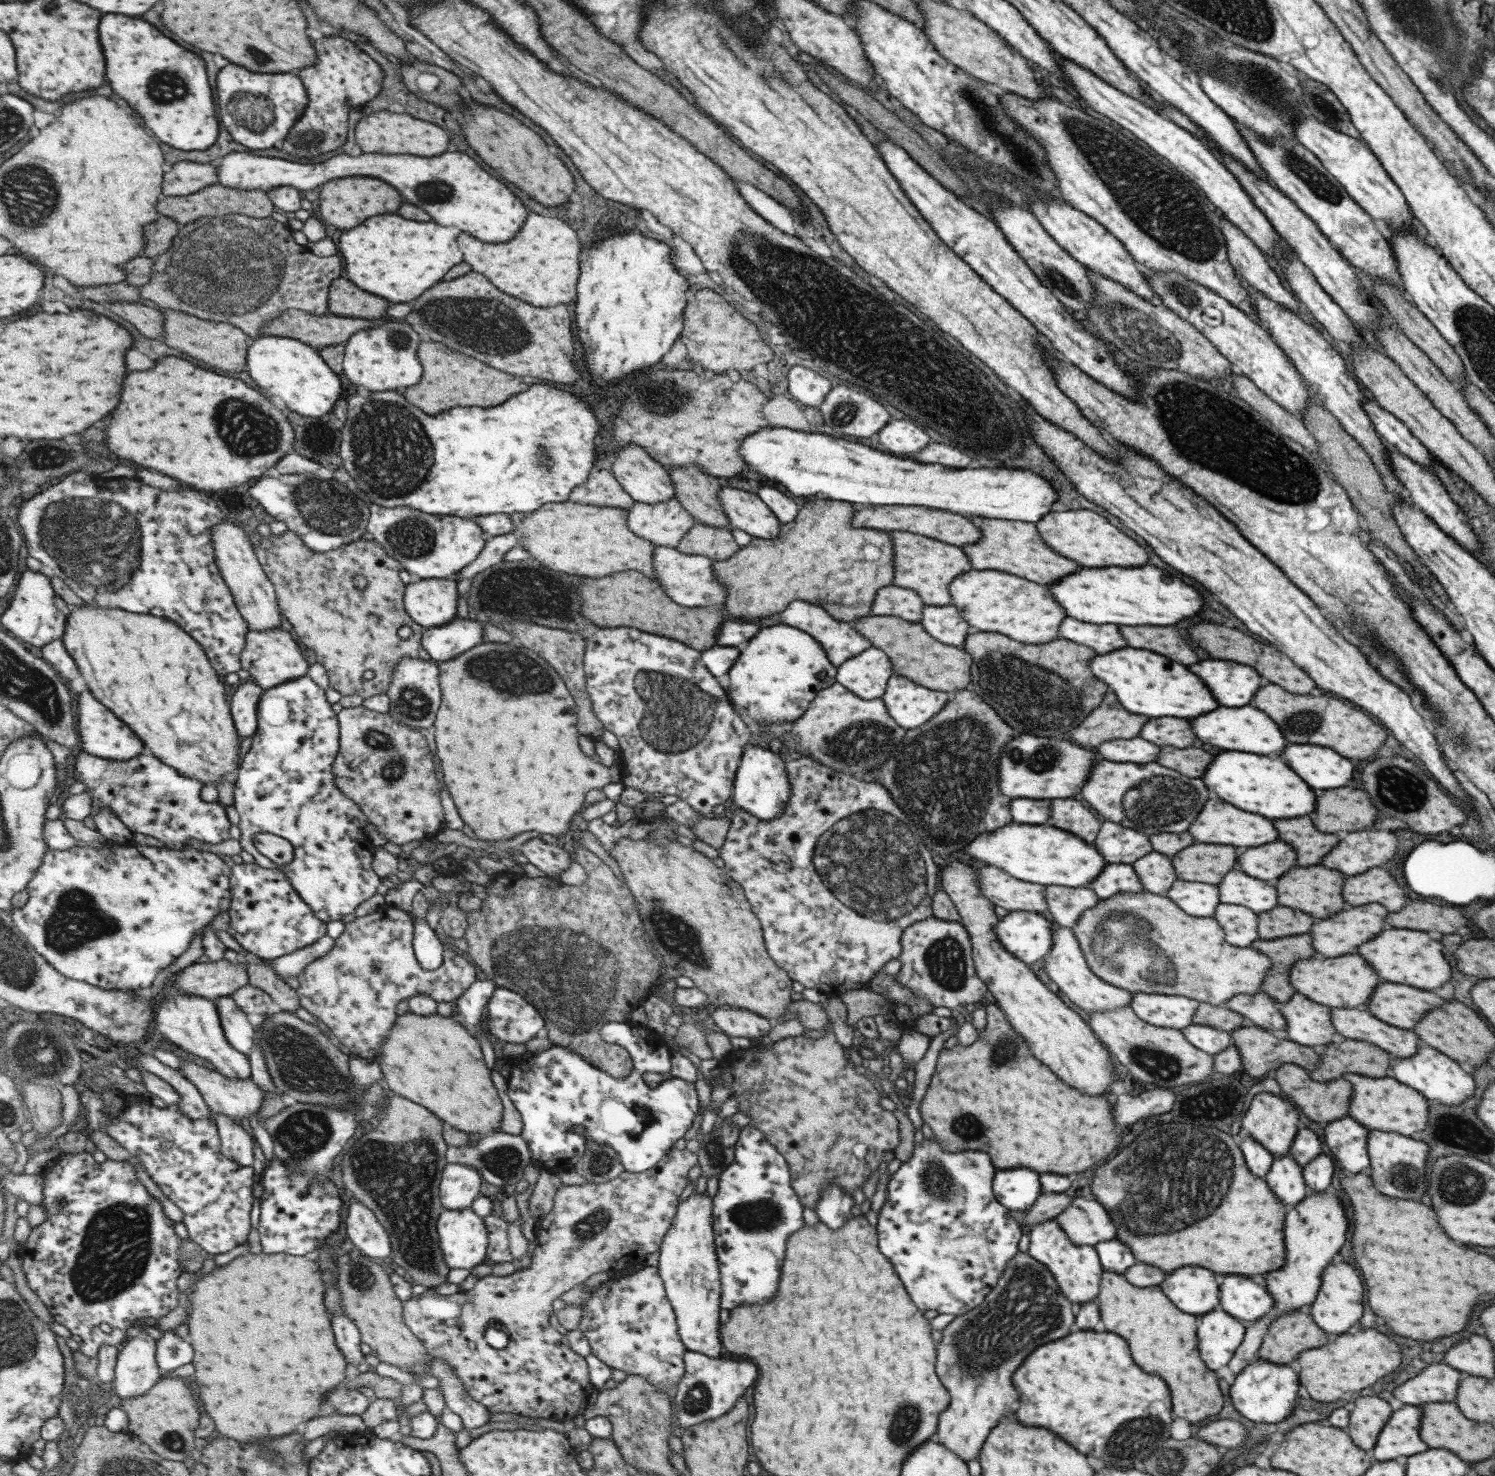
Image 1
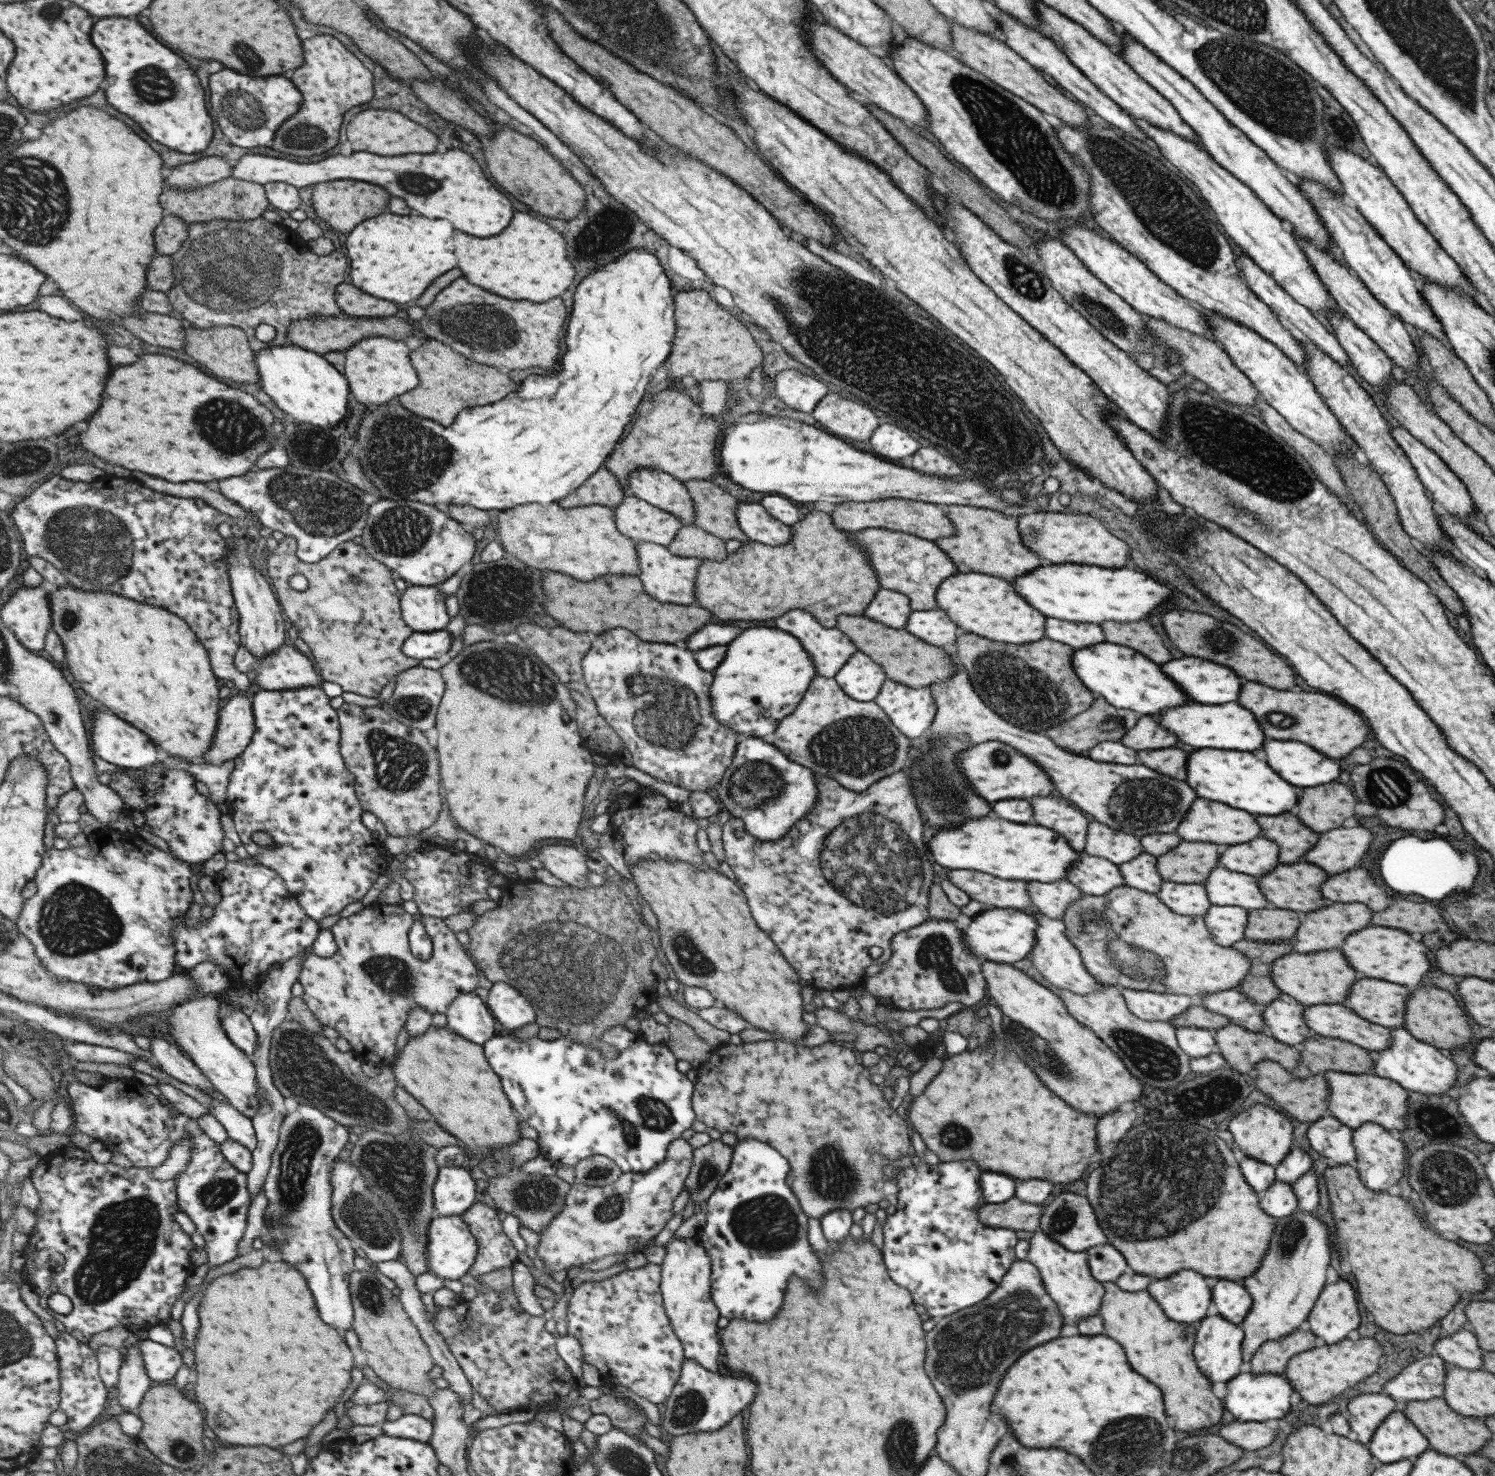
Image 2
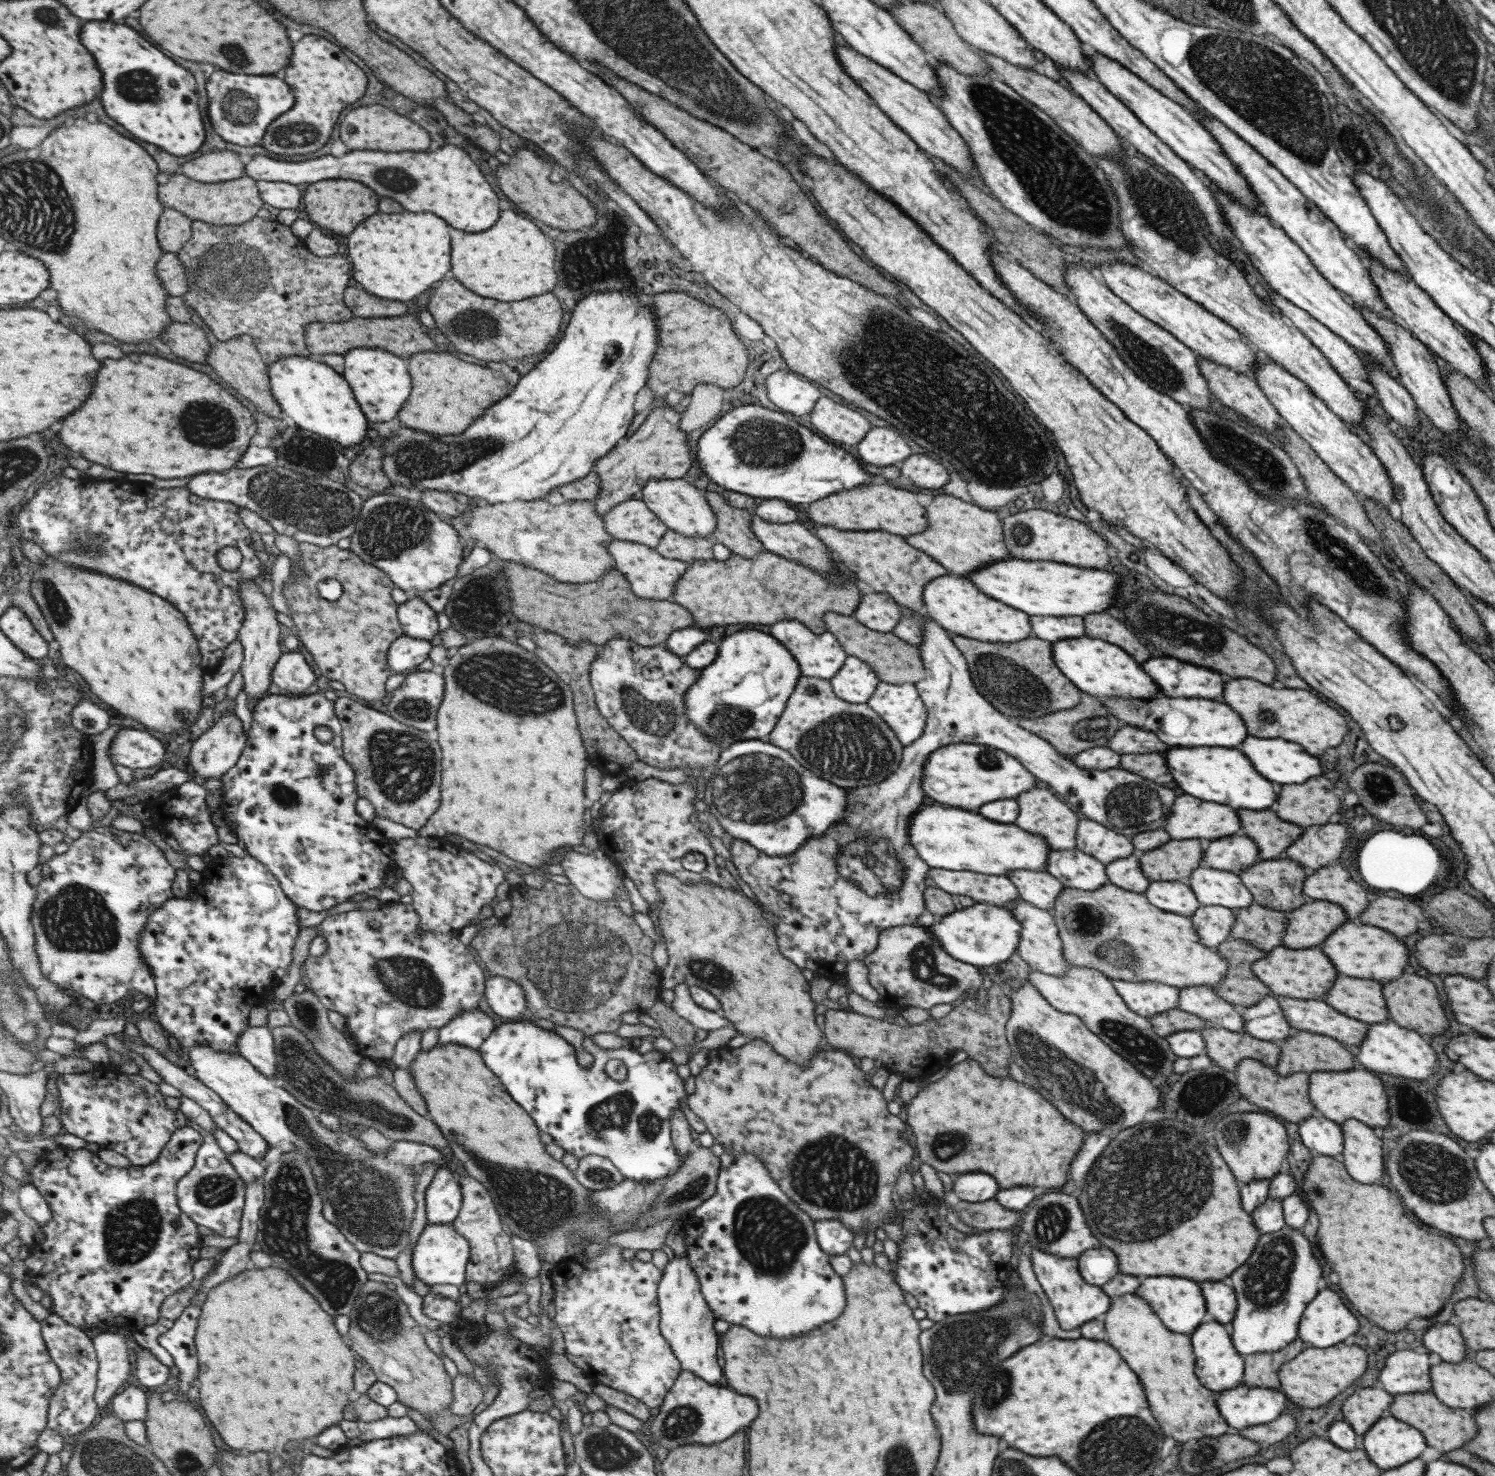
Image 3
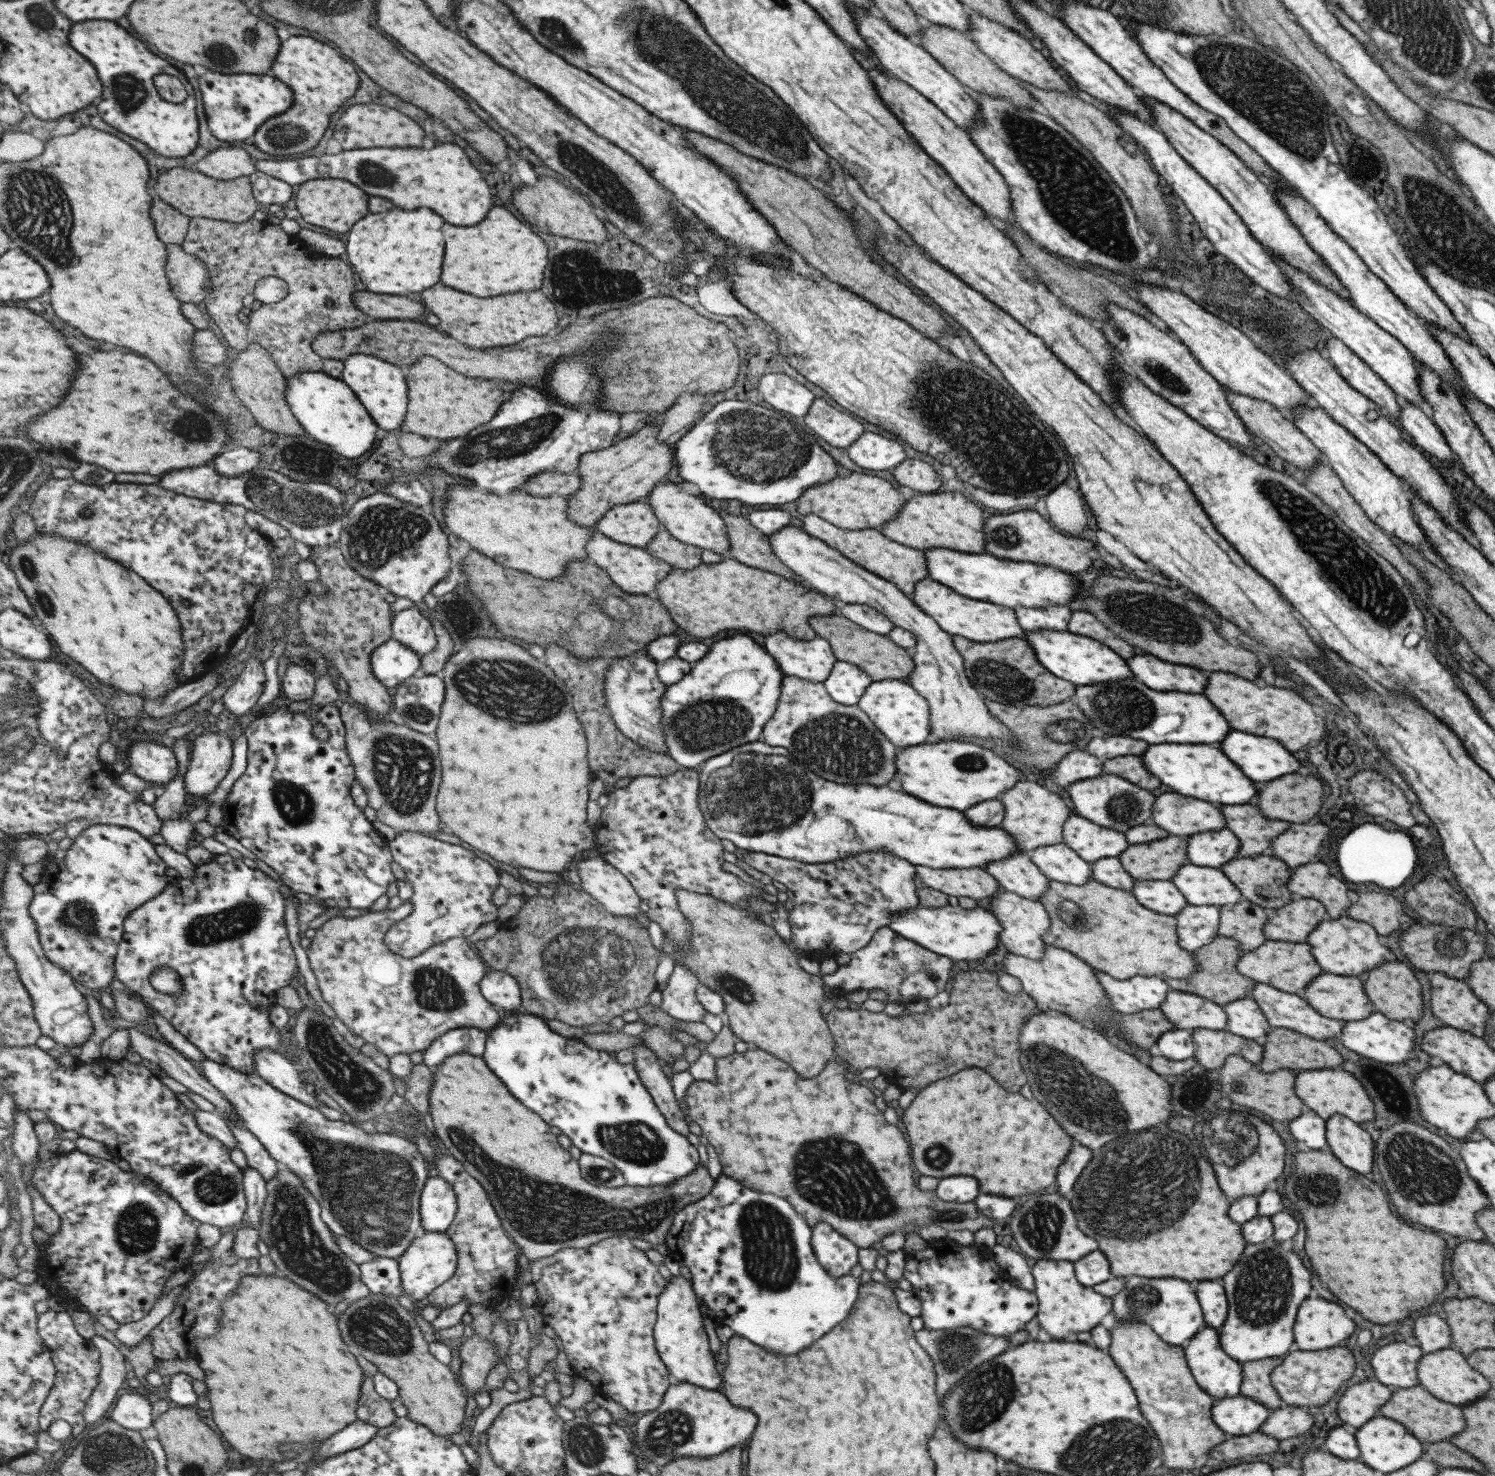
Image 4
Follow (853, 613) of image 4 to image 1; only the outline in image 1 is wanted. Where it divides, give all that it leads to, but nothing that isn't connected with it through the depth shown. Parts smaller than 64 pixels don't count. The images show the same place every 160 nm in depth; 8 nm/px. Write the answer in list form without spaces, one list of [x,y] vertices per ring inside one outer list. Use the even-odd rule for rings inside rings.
[[[882,586],[876,590],[870,614],[873,616],[896,616],[912,623],[919,623],[924,604],[921,597],[908,588]]]

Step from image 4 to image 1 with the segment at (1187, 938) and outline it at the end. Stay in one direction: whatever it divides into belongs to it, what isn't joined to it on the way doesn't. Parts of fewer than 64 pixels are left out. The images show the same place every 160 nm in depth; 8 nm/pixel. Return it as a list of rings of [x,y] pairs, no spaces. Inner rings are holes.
[[[1219,903],[1212,917],[1224,932],[1227,944],[1243,948],[1258,939],[1258,916],[1249,908]]]

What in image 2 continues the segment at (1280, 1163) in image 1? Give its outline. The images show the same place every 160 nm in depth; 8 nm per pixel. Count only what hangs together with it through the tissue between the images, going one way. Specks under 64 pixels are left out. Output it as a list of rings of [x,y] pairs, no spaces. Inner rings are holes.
[[[1274,1179],[1273,1184],[1263,1191],[1261,1200],[1261,1210],[1269,1216],[1273,1216],[1273,1219],[1277,1220],[1283,1218],[1283,1216],[1289,1216],[1293,1213],[1298,1206],[1296,1195],[1291,1190],[1291,1185],[1285,1184],[1285,1182],[1277,1182]]]

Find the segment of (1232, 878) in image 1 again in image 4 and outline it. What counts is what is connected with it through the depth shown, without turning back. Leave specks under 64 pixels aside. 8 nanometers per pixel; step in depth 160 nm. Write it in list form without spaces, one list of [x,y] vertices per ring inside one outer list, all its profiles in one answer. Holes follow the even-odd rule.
[[[1181,866],[1170,881],[1185,897],[1186,904],[1193,906],[1233,904],[1243,899],[1238,888],[1225,873],[1208,866]]]

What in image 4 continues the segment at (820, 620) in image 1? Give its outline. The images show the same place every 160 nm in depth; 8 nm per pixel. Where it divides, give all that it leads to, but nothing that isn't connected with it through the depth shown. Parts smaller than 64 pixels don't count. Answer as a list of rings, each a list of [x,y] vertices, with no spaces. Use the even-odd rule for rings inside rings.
[[[783,632],[769,634],[765,638],[765,648],[781,660],[781,668],[785,668],[785,676],[793,676],[799,680],[822,683],[836,661],[830,644],[821,637],[804,641],[791,638]]]

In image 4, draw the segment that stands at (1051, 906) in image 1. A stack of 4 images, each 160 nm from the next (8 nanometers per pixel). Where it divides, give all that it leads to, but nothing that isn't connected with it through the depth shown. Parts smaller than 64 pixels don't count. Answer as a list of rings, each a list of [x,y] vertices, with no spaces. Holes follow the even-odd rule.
[[[1021,851],[1001,860],[992,860],[983,869],[1000,884],[1001,890],[1032,901],[1038,900],[1050,881],[1031,862],[1029,854]]]

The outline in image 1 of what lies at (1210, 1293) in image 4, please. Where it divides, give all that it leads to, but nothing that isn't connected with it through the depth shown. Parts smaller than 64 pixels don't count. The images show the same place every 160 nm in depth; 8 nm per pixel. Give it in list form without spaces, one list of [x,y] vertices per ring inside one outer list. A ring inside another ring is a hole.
[[[1227,1276],[1219,1284],[1218,1308],[1238,1321],[1242,1321],[1244,1324],[1263,1318],[1272,1310],[1273,1303],[1271,1296],[1265,1292],[1265,1286],[1263,1284],[1255,1284],[1251,1278],[1245,1278],[1245,1276]]]

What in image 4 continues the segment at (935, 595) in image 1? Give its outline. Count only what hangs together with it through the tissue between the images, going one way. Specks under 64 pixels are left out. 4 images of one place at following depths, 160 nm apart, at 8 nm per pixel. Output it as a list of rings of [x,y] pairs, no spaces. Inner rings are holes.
[[[813,514],[802,516],[801,528],[809,533],[809,536],[822,540],[835,550],[839,550],[845,558],[859,565],[861,568],[872,572],[875,576],[894,584],[907,598],[911,598],[915,583],[922,578],[927,577],[927,565],[923,551],[914,548],[905,548],[905,545],[895,544],[887,540],[879,530],[871,528],[845,530],[831,526],[826,520],[821,520]]]

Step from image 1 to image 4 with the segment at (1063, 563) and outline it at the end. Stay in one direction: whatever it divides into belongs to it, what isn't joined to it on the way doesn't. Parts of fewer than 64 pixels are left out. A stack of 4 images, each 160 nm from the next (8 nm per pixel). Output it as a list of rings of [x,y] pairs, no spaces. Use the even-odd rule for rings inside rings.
[[[958,492],[923,493],[904,502],[901,512],[881,528],[881,534],[897,544],[915,550],[948,548],[957,552],[979,554],[985,551],[984,519],[988,512],[977,507],[965,494]]]

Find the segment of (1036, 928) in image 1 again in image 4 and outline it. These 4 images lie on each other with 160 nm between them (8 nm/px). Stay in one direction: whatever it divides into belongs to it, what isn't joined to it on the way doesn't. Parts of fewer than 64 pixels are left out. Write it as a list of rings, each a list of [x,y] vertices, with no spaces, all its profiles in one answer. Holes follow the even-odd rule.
[[[949,904],[937,908],[918,905],[905,912],[898,912],[890,918],[887,927],[938,956],[945,956],[951,961],[966,962],[987,960],[987,955],[1000,942],[1002,929],[997,917],[989,909],[977,906],[964,909],[959,905]]]

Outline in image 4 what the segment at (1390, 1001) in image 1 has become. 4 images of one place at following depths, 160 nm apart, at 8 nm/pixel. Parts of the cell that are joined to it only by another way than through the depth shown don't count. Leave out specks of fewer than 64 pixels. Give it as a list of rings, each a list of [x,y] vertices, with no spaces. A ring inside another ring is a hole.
[[[1319,974],[1301,997],[1321,1016],[1335,1020],[1361,1020],[1375,1011],[1361,980],[1353,976]]]

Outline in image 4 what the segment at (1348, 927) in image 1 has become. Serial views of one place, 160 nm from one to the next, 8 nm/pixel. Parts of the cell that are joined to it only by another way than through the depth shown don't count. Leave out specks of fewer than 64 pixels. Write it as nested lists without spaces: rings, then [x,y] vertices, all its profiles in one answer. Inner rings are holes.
[[[1311,898],[1289,901],[1289,904],[1275,910],[1275,916],[1269,914],[1265,923],[1265,938],[1281,942],[1305,942],[1307,936],[1323,918],[1325,908]]]

